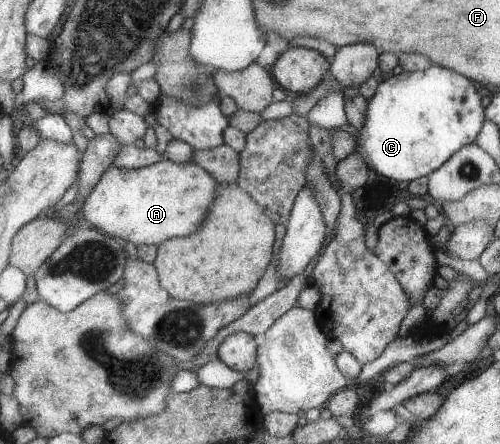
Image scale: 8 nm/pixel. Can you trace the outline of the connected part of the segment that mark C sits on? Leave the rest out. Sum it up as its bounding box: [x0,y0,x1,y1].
[353,64,483,182]

